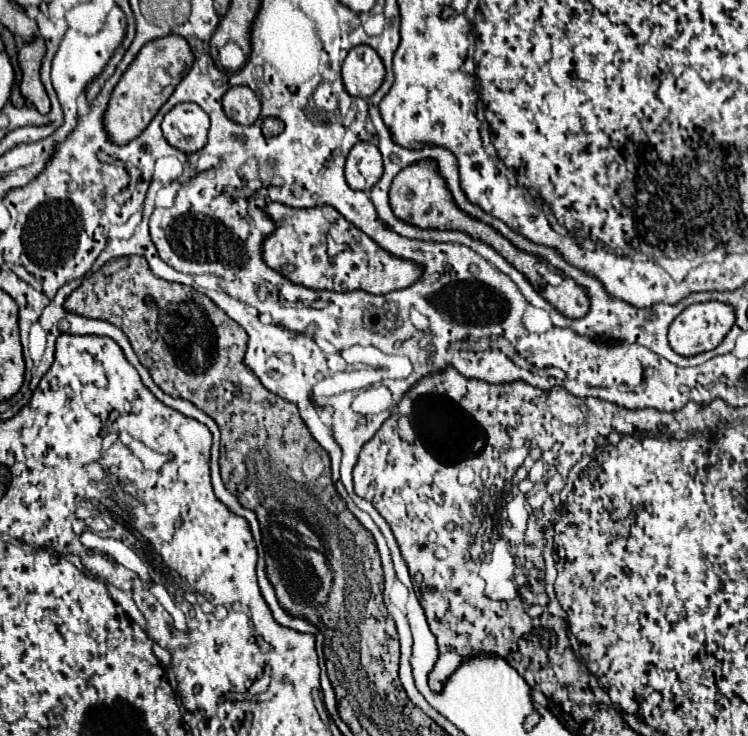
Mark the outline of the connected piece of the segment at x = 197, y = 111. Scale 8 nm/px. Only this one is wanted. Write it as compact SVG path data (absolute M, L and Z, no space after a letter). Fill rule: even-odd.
M192 102L174 106L162 120L162 132L170 146L184 154L200 152L206 146L210 120L208 114Z

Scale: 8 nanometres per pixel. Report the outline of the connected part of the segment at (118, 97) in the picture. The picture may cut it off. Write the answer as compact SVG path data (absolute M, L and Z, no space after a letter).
M170 34L148 42L112 92L108 112L104 116L104 126L108 128L108 136L112 136L112 142L128 144L130 140L134 140L150 124L162 104L170 98L176 84L188 74L192 64L194 52L184 36Z

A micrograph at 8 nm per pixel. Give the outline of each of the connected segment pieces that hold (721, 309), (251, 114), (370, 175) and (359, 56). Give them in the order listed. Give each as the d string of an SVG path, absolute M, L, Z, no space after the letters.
M720 302L688 306L668 330L670 348L680 356L696 356L716 348L732 326L732 308Z
M248 86L230 88L222 98L222 106L226 116L242 126L254 124L260 116L260 100Z
M358 142L346 158L344 174L352 190L372 190L382 176L380 150L370 142Z
M368 44L352 48L342 64L344 88L356 98L370 98L382 86L384 74L380 56Z

